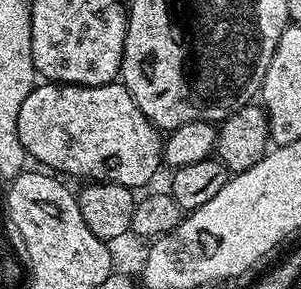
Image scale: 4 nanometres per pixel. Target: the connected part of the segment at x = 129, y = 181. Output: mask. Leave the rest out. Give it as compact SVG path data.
M121 82L104 86L80 86L79 84L39 83L24 98L18 115L18 137L26 148L27 157L39 160L47 169L66 176L79 176L82 182L119 184L131 190L139 190L163 167L163 133L136 106L129 90Z

